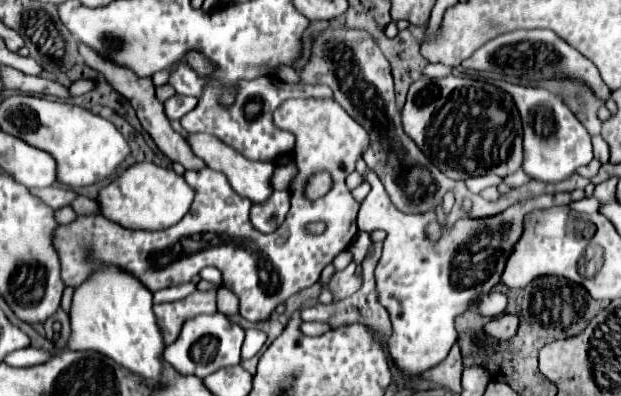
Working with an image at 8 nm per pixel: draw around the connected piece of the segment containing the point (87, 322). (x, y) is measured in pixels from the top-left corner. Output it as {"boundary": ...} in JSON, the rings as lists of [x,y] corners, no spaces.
{"boundary":[[[116,268],[94,272],[94,280],[86,280],[74,292],[70,324],[72,338],[68,350],[96,350],[144,380],[162,378],[162,352],[166,344],[152,310],[152,292],[142,288],[134,276],[126,276]]]}

